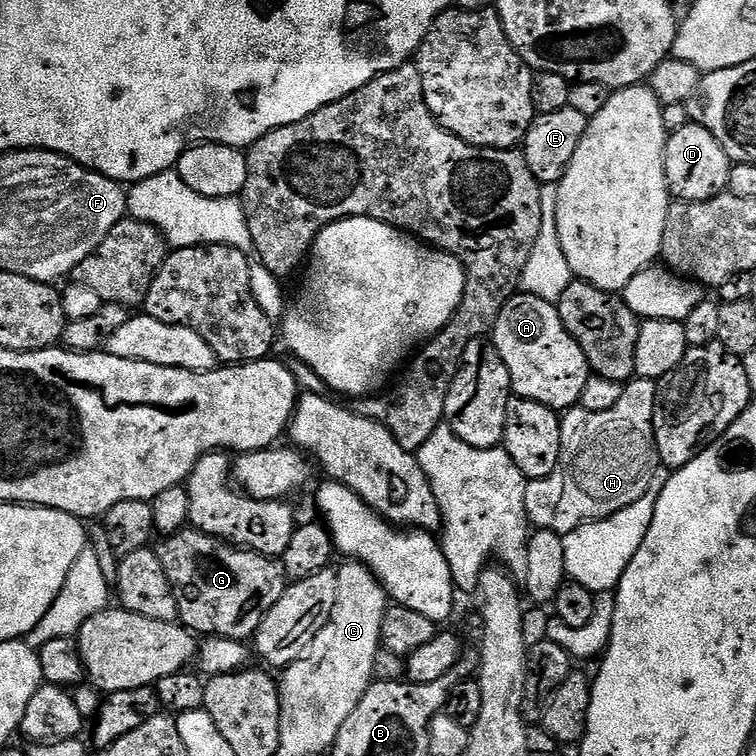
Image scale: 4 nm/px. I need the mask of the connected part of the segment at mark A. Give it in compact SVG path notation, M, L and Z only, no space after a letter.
M527 294L511 296L506 306L502 306L502 314L498 314L490 339L498 354L502 354L506 370L510 370L510 382L516 396L542 402L542 406L557 410L579 405L590 369L582 346L578 346L570 330L566 330L557 305Z

